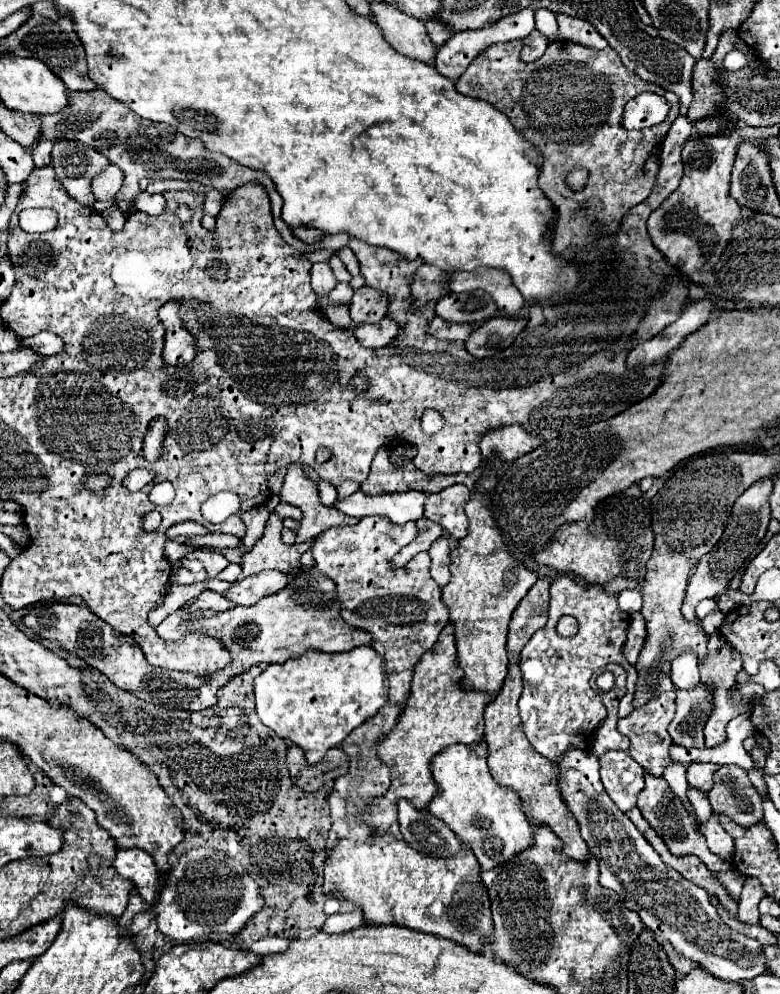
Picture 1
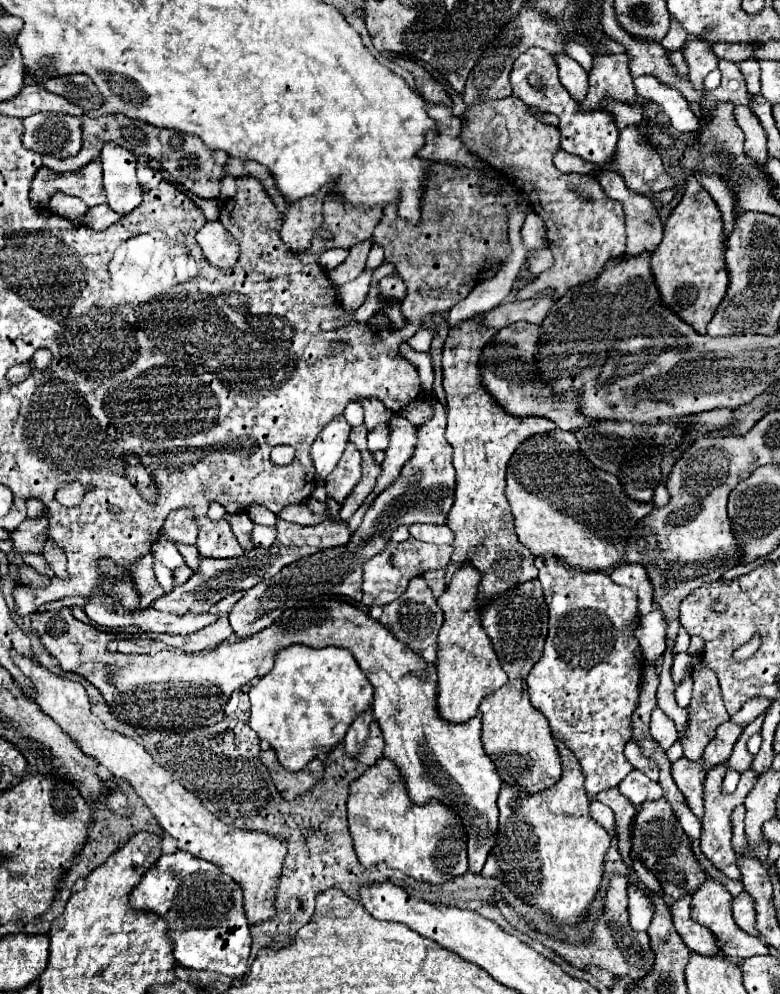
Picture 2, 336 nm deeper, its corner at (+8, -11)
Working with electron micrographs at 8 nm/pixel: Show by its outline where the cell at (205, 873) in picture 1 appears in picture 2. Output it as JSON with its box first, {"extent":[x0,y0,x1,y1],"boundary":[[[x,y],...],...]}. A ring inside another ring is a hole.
{"extent":[130,850,252,978],"boundary":[[[180,850],[164,854],[134,888],[130,902],[134,908],[156,912],[168,922],[174,958],[184,968],[244,978],[252,938],[244,914],[242,888],[214,864]]]}

